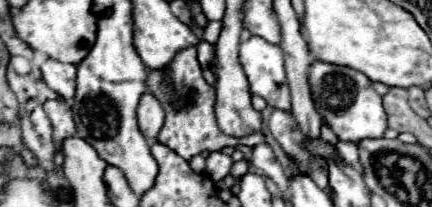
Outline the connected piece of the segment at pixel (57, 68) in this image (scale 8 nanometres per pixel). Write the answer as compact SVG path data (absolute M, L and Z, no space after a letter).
M46 60L42 64L42 78L44 82L58 92L62 98L72 98L76 90L76 66L62 64L58 60Z

